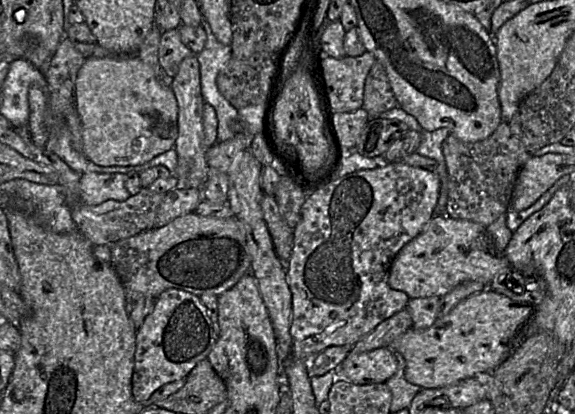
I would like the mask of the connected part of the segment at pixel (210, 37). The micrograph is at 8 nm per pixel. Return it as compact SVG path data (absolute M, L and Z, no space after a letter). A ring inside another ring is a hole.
M204 19L200 25L207 36L204 49L196 55L200 65L202 96L204 101L216 110L218 118L217 142L224 142L235 137L236 134L230 129L230 122L240 118L239 110L223 97L217 87L219 72L232 58L231 47L217 40Z

